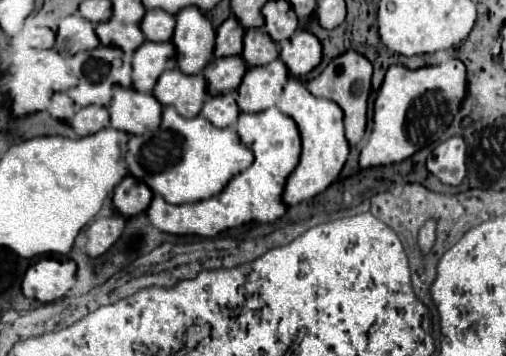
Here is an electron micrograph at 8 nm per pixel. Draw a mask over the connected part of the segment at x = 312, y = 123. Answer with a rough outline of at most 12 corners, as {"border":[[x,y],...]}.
{"border":[[290,79],[280,111],[302,153],[282,201],[322,193],[348,157],[342,109]]}

